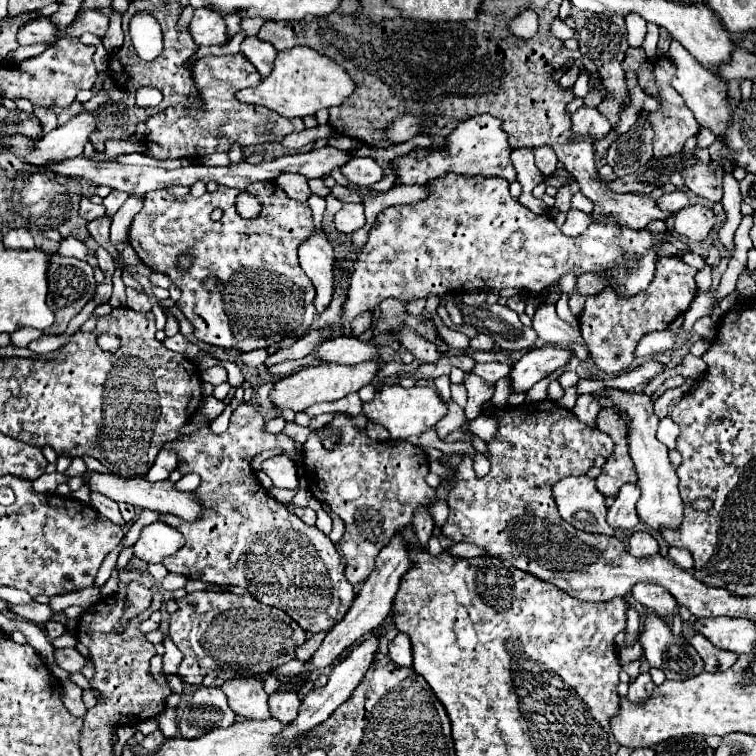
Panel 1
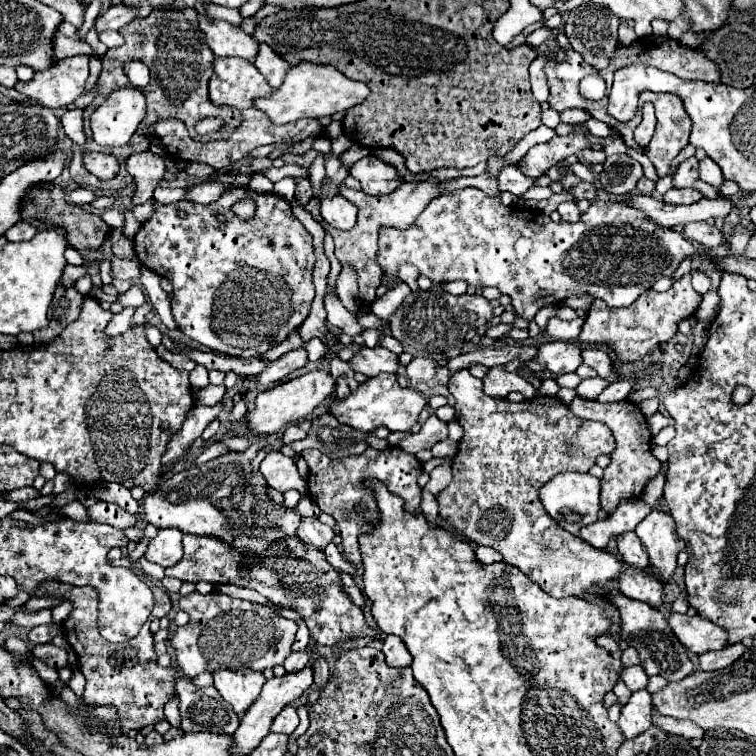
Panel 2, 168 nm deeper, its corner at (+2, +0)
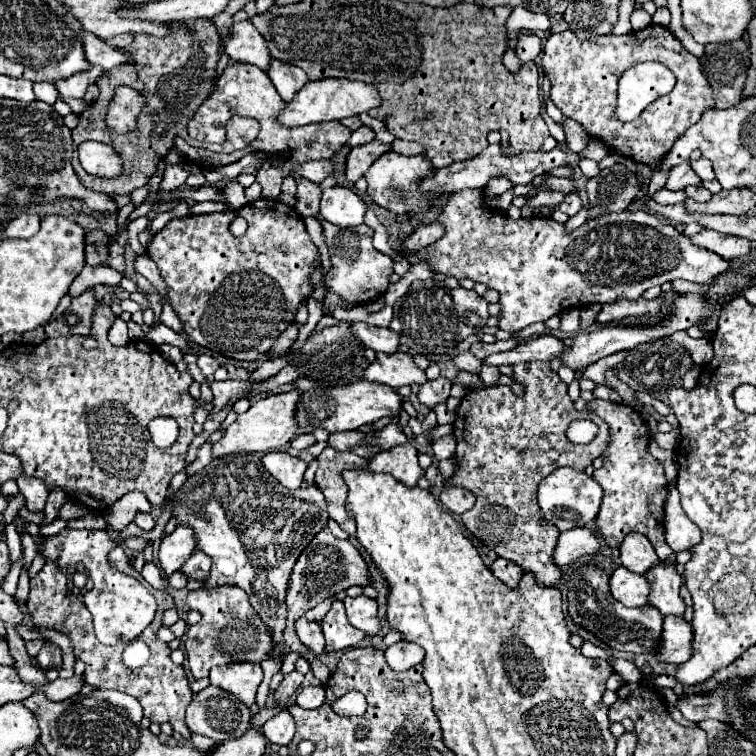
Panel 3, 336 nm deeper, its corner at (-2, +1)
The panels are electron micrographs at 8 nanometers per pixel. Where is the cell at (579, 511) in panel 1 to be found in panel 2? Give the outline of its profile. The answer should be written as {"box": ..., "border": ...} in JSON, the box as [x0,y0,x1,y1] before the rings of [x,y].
{"box":[539,473,599,533],"border":[[[559,473],[547,481],[541,491],[539,499],[545,507],[545,511],[551,515],[551,519],[557,521],[565,531],[577,533],[577,529],[595,523],[597,513],[599,513],[599,479],[589,475],[589,473]]]}

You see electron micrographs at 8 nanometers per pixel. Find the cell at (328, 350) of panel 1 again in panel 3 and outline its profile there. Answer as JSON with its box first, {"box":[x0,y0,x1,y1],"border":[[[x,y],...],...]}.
{"box":[363,352,427,390],"border":[[[395,352],[395,354],[377,354],[375,362],[367,366],[363,378],[387,384],[397,390],[403,384],[423,384],[427,376],[423,370],[415,366],[413,358],[407,352]]]}

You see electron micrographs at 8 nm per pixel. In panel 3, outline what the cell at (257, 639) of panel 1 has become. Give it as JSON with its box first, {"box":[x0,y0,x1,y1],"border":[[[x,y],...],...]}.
{"box":[185,586,275,678],"border":[[[221,586],[221,588],[199,588],[189,592],[187,604],[191,610],[201,614],[201,622],[187,630],[185,650],[189,658],[189,668],[195,678],[209,677],[213,666],[225,666],[233,662],[261,662],[269,658],[269,652],[275,648],[273,632],[261,624],[261,616],[253,612],[249,604],[249,596],[237,586]]]}

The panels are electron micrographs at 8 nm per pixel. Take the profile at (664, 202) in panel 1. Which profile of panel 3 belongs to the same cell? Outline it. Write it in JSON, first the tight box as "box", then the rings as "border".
{"box":[683,186,711,202],"border":[[[689,186],[689,188],[683,188],[683,192],[693,198],[695,202],[709,202],[711,200],[711,192],[705,190],[705,188],[695,188],[695,186]]]}

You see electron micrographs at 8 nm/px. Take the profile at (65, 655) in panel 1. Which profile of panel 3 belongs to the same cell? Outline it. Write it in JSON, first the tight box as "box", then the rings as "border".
{"box":[37,642,63,670],"border":[[[45,642],[45,646],[39,650],[37,654],[37,662],[43,670],[51,670],[51,668],[57,668],[61,662],[63,662],[63,652],[57,644],[53,642]]]}

